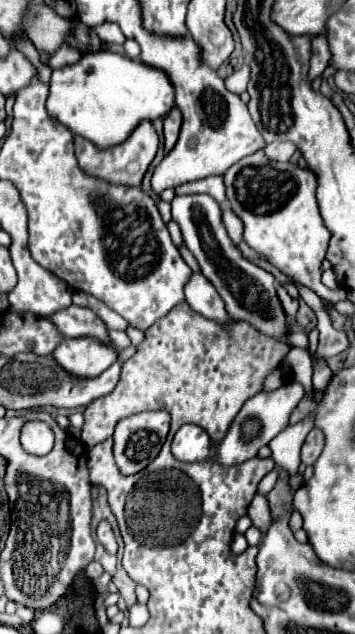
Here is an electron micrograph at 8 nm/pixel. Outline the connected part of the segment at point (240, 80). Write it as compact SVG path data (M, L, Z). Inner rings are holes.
M243 66L239 68L235 74L231 74L229 78L225 78L225 86L233 92L233 94L241 94L247 90L247 80L249 80L249 68Z

